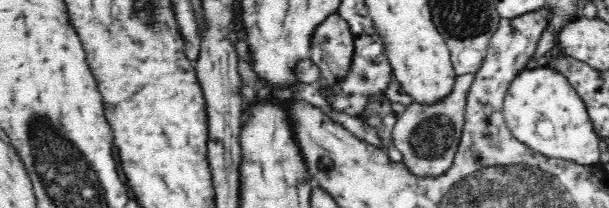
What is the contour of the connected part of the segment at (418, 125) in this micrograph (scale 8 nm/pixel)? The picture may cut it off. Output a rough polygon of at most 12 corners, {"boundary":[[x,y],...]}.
{"boundary":[[475,74],[397,115],[392,145],[422,180],[455,161]]}

